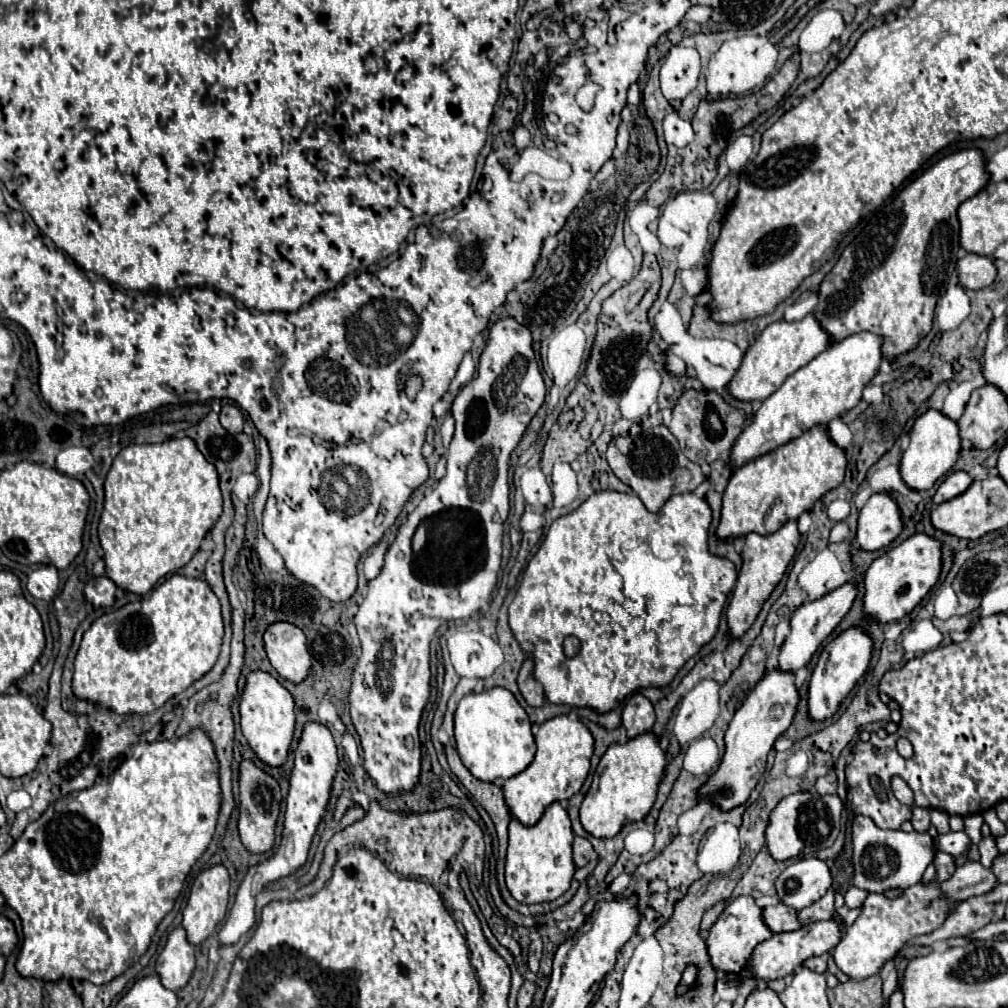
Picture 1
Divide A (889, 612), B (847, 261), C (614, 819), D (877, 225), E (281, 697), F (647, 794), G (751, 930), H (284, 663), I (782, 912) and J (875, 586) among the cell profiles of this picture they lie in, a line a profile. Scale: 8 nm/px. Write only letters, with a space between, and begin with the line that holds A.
A J
B D
C F
E
G
H
I

